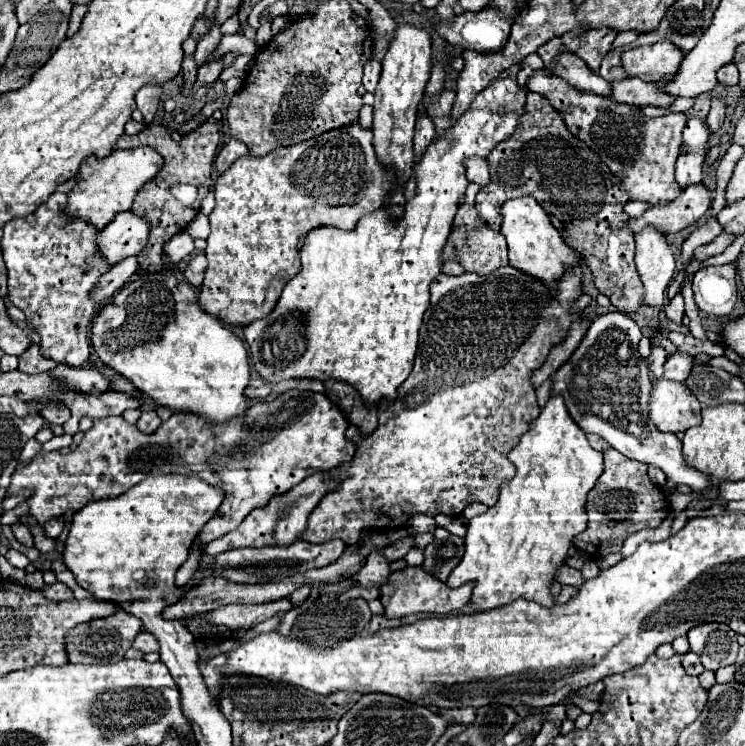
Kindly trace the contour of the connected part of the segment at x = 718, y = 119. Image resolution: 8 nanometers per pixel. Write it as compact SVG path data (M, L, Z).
M712 98L712 108L710 108L710 114L706 118L710 132L716 132L722 126L724 116L726 116L726 102L724 102L724 98Z

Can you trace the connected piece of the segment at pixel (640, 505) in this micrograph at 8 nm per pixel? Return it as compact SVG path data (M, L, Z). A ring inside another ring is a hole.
M588 434L588 442L592 448L604 454L604 472L598 478L592 492L588 492L586 500L586 514L588 514L588 528L574 538L574 546L590 556L606 556L612 552L620 552L622 542L642 528L656 528L668 516L668 502L666 496L658 486L652 484L646 472L646 464L634 464L634 460L626 458L612 446L602 450L602 438Z

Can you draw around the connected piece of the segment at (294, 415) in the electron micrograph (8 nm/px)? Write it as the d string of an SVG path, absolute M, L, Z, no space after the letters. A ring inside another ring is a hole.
M296 388L286 390L274 400L254 402L244 422L230 420L220 426L208 424L196 414L174 412L166 422L162 422L162 426L156 432L142 434L136 426L128 424L122 416L96 418L92 428L84 432L84 438L76 446L76 450L70 450L68 454L62 454L58 450L40 452L30 462L18 464L18 468L12 474L8 496L12 496L14 492L20 494L22 490L30 490L32 496L26 498L30 516L40 526L44 526L48 520L60 518L66 510L78 512L88 502L102 500L102 498L116 498L126 490L130 490L132 486L136 486L138 482L142 482L144 478L162 476L162 474L198 474L208 484L218 486L226 494L216 516L198 534L200 548L204 548L204 544L208 544L210 540L220 538L222 534L228 534L234 528L238 528L238 524L250 514L252 508L266 506L274 494L292 490L298 482L302 482L306 476L318 470L332 470L352 460L352 456L356 454L356 444L352 444L352 440L346 438L344 434L346 428L348 428L348 420L344 420L344 414L340 414L340 410L332 406L332 400L326 394L296 390Z

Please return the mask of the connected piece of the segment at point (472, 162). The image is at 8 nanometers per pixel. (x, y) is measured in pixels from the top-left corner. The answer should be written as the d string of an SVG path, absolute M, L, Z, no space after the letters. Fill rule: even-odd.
M470 158L466 162L468 162L466 164L466 178L468 178L468 182L474 182L478 186L486 186L490 182L486 160L482 160L482 158Z

